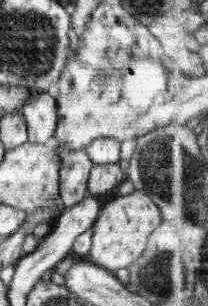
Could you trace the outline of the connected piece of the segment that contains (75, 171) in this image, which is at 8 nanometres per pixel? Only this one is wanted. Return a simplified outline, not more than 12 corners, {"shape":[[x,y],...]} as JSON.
{"shape":[[84,149],[64,155],[59,174],[62,209],[89,195],[92,160]]}

